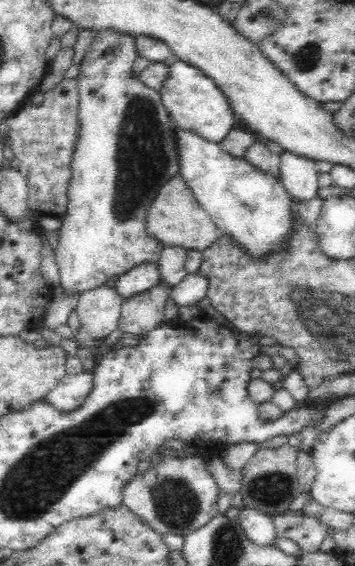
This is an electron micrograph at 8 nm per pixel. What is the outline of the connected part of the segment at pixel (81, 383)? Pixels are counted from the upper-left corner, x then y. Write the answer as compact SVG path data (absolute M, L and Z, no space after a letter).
M84 370L78 375L66 375L61 383L46 395L45 401L59 411L72 411L81 407L94 388L94 372Z

